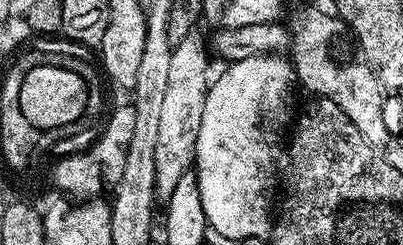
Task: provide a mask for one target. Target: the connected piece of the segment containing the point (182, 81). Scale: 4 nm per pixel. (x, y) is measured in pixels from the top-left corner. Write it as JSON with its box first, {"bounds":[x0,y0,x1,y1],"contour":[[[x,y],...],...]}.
{"bounds":[154,32,210,200],"contour":[[[199,32],[187,34],[181,42],[175,43],[172,51],[170,88],[166,88],[166,97],[162,100],[162,117],[158,123],[158,148],[154,148],[156,196],[160,200],[167,200],[174,188],[180,185],[181,179],[194,166],[195,142],[198,140],[198,128],[202,128],[202,110],[210,87],[207,53],[209,54],[206,38]]]}

